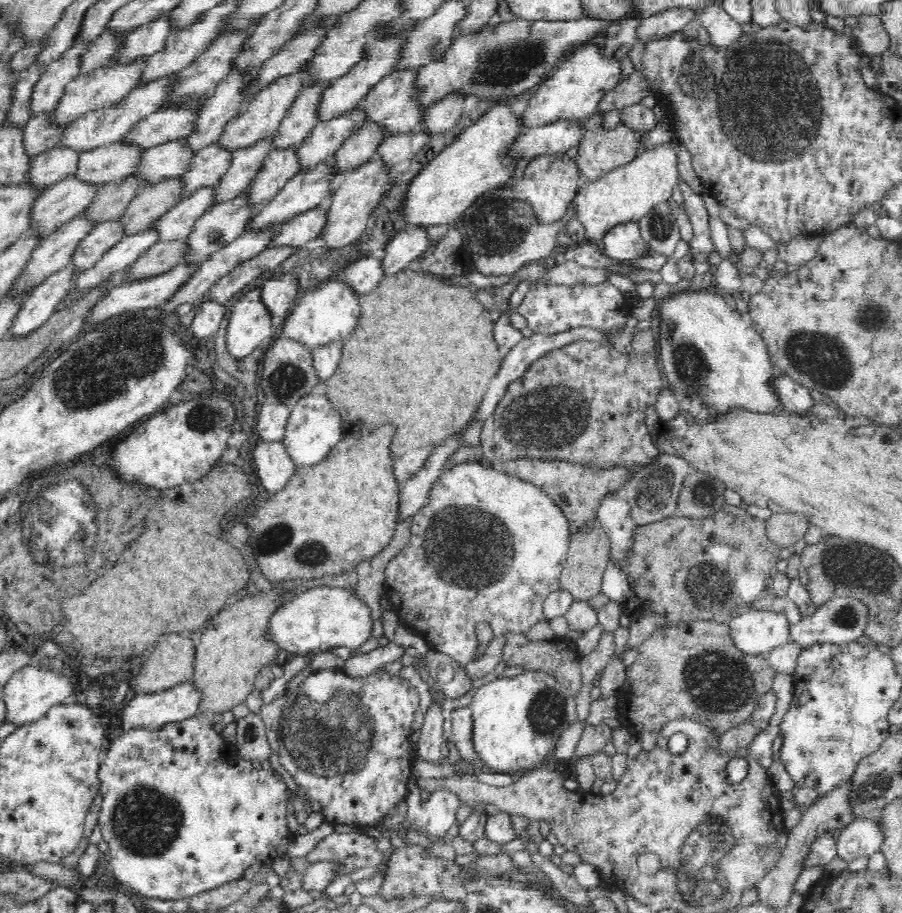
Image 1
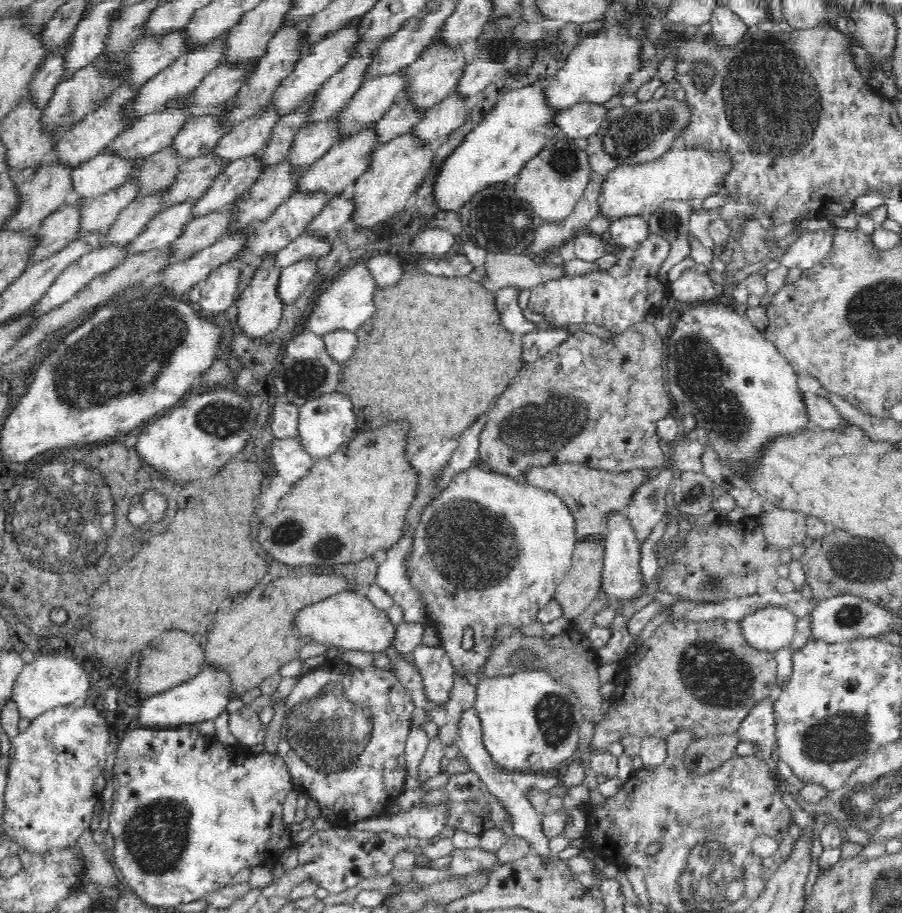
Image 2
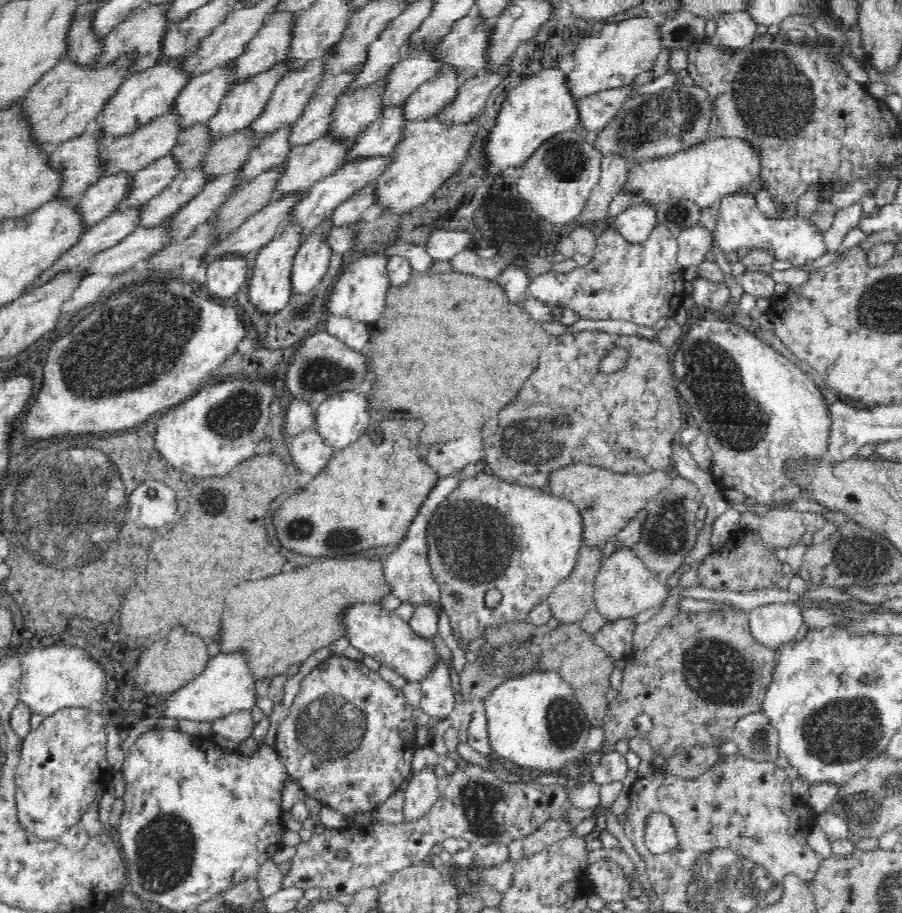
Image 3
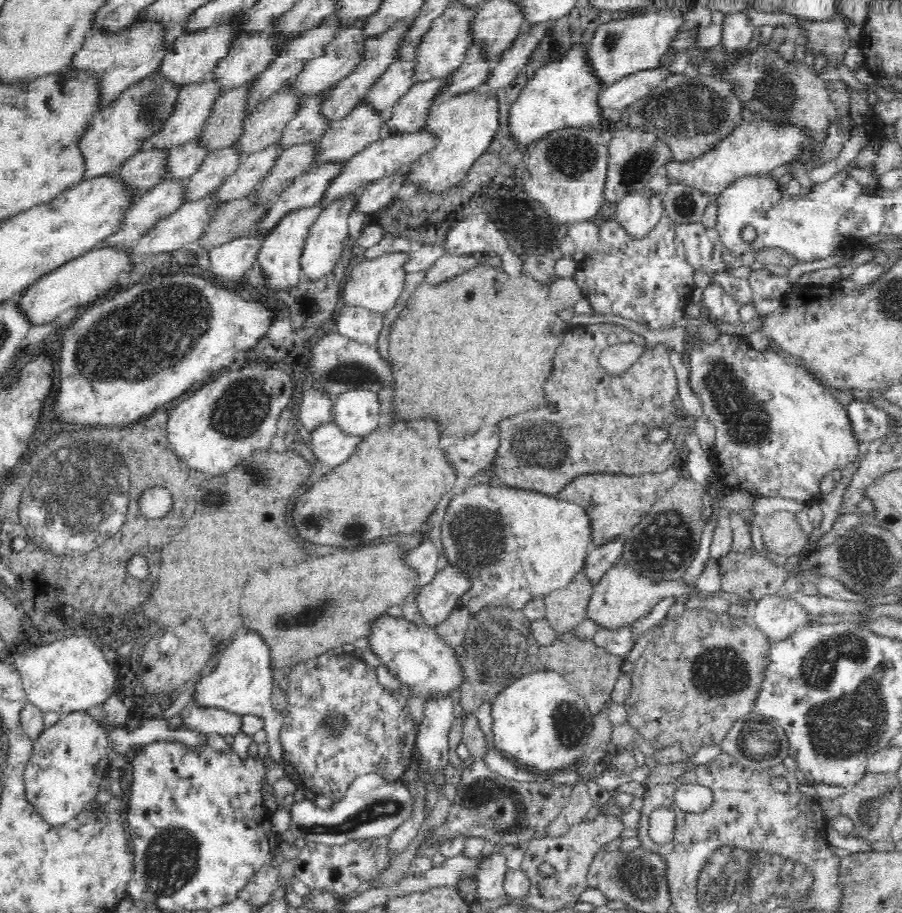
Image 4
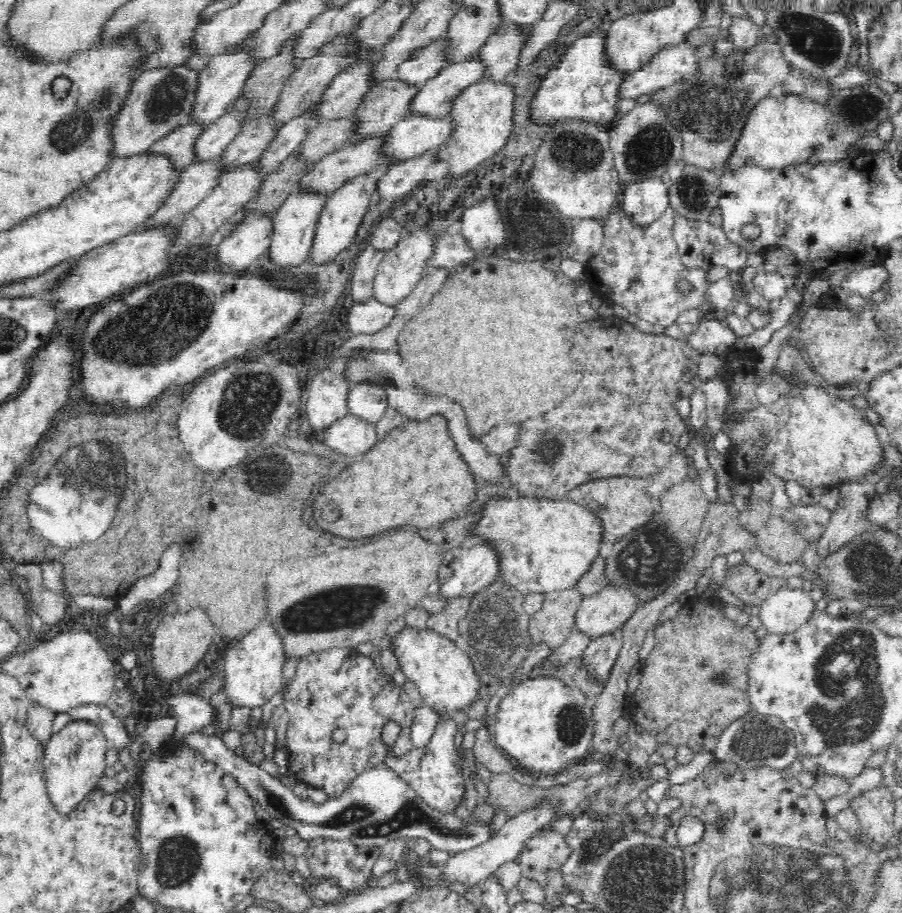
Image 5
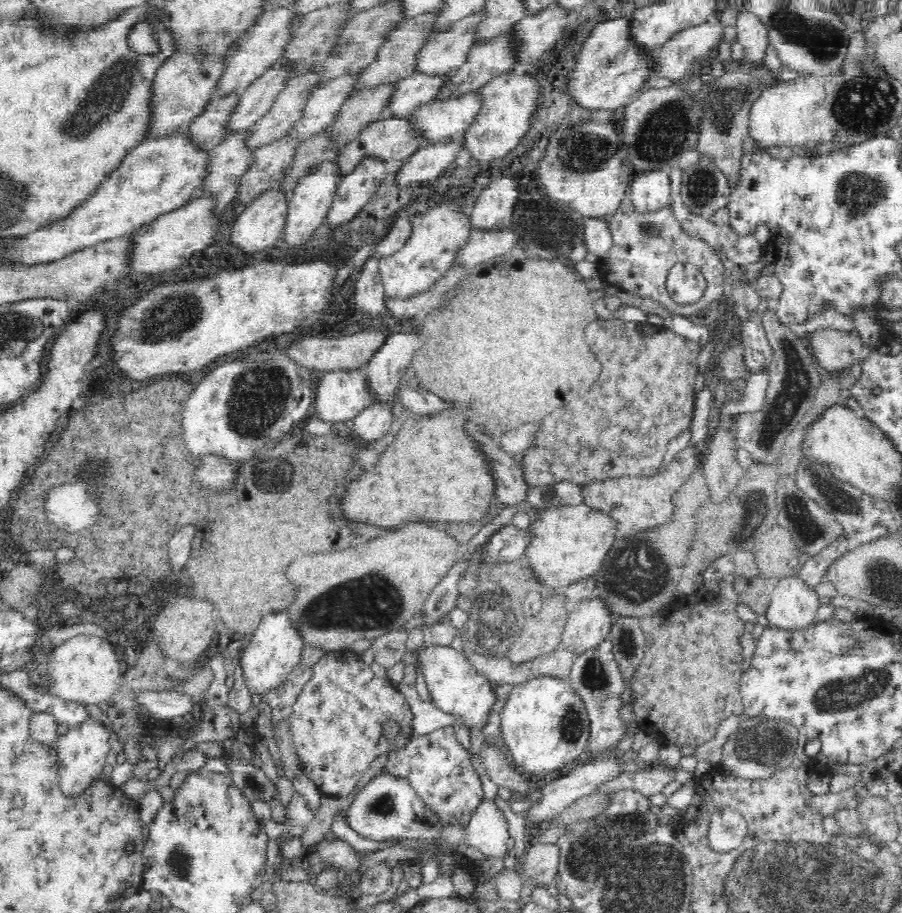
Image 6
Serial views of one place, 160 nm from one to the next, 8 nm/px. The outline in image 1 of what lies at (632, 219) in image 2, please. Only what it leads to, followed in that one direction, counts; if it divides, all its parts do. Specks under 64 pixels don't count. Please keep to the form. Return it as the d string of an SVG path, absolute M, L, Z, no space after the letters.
M638 221L617 224L611 228L600 242L603 251L613 259L636 261L645 249L646 242L641 235Z

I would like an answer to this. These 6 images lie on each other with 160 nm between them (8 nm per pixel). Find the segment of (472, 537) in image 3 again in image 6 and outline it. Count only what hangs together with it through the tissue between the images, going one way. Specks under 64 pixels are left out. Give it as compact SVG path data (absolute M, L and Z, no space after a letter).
M584 503L550 508L536 517L530 527L534 536L521 561L534 569L543 586L556 590L587 579L588 576L595 578L594 574L600 570L604 558L612 550L618 534L618 522L612 516Z

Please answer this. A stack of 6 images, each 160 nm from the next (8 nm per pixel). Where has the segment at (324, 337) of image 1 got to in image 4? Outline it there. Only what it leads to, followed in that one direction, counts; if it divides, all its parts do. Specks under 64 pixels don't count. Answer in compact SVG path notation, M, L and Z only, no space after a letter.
M396 251L392 254L383 254L372 260L358 259L352 264L352 272L348 276L348 282L344 284L341 293L341 304L368 307L376 312L385 314L394 308L404 286L406 286L406 268L410 260L410 252Z

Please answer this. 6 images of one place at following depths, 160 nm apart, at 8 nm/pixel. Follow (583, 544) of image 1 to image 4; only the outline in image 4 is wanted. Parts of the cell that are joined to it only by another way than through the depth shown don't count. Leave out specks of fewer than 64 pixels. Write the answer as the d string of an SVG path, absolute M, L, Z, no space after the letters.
M583 571L578 572L564 588L543 596L544 616L556 635L566 634L585 618L585 608L593 593L593 586Z

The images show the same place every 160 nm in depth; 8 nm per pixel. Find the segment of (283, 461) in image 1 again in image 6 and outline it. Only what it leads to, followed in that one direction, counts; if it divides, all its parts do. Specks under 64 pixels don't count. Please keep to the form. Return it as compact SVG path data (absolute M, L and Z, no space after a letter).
M375 403L353 419L354 431L367 445L395 432L394 412L389 404Z

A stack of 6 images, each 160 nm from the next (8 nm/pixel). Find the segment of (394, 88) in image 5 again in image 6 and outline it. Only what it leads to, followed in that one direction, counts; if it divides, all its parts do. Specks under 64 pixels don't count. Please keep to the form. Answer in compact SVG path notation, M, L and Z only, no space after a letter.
M416 71L412 76L396 82L396 92L390 100L390 116L408 117L422 104L438 97L440 88L446 84L452 73L446 75L429 75Z

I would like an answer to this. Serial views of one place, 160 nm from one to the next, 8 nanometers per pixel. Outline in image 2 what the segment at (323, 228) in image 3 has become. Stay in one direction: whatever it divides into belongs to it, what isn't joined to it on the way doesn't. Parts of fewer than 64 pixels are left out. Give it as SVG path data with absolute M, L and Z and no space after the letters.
M308 257L281 269L278 295L286 305L292 304L298 296L304 294L316 278L318 266L316 259Z

